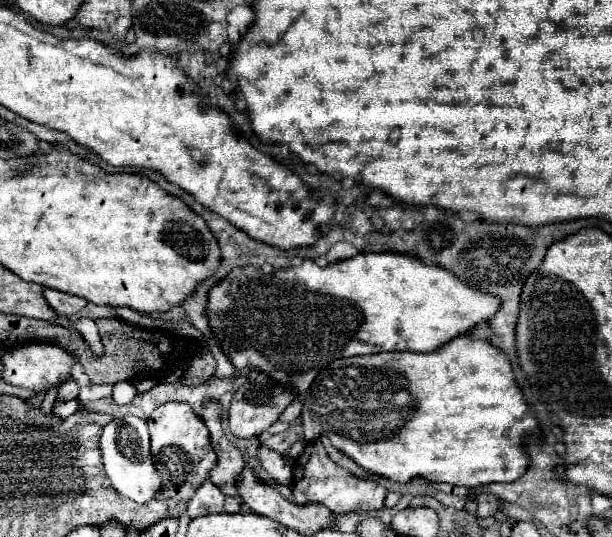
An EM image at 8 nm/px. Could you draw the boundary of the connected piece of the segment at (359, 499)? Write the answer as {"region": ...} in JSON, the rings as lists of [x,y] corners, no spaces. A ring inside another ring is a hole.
{"region":[[[309,441],[305,445],[305,451],[297,459],[297,473],[293,481],[293,501],[297,505],[305,503],[321,503],[329,507],[335,515],[347,515],[347,513],[367,513],[383,507],[383,499],[387,495],[387,489],[379,483],[359,479],[345,469],[337,467],[329,457],[327,451],[323,449],[321,441]],[[303,471],[303,477],[301,477]]]}

